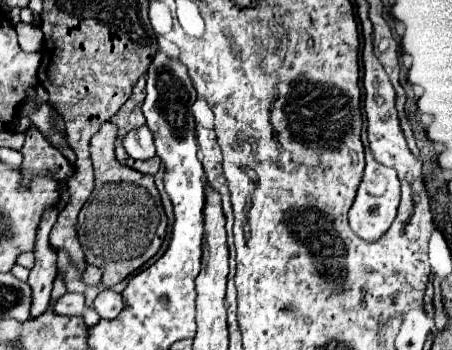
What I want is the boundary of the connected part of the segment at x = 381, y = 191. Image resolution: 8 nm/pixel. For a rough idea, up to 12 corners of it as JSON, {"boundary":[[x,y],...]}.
{"boundary":[[365,144],[349,226],[367,242],[395,220],[399,178]]}

